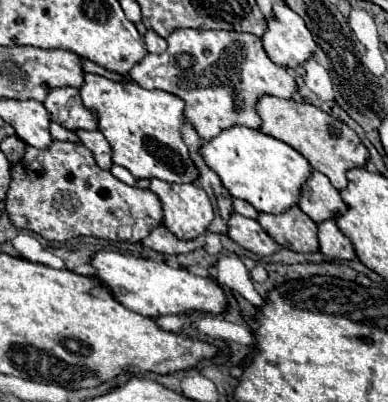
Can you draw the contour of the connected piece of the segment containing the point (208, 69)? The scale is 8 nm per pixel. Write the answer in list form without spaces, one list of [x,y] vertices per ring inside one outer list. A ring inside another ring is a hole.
[[[176,29],[176,31],[172,31],[170,35],[168,35],[168,49],[164,51],[164,53],[160,53],[160,55],[156,55],[156,53],[148,53],[140,63],[136,63],[134,67],[132,67],[132,71],[128,73],[130,75],[130,79],[132,81],[136,81],[140,87],[144,87],[144,89],[160,89],[160,91],[168,91],[168,93],[172,93],[172,95],[176,95],[176,97],[180,97],[184,103],[186,103],[186,107],[184,107],[184,117],[186,117],[186,121],[196,129],[196,133],[204,139],[204,141],[208,141],[208,139],[212,139],[214,135],[218,135],[220,131],[224,131],[224,129],[230,129],[230,127],[234,127],[234,125],[246,125],[246,127],[252,127],[252,129],[258,129],[260,127],[260,117],[258,117],[258,113],[254,111],[254,105],[256,105],[256,101],[262,97],[262,95],[276,95],[276,97],[284,97],[284,99],[288,99],[288,97],[292,97],[294,93],[296,93],[296,83],[294,83],[294,77],[284,69],[284,67],[280,67],[280,65],[276,65],[276,63],[272,63],[270,59],[268,59],[268,55],[266,55],[266,51],[262,51],[262,41],[256,37],[256,35],[250,35],[250,33],[236,33],[236,31],[204,31],[204,29]]]

